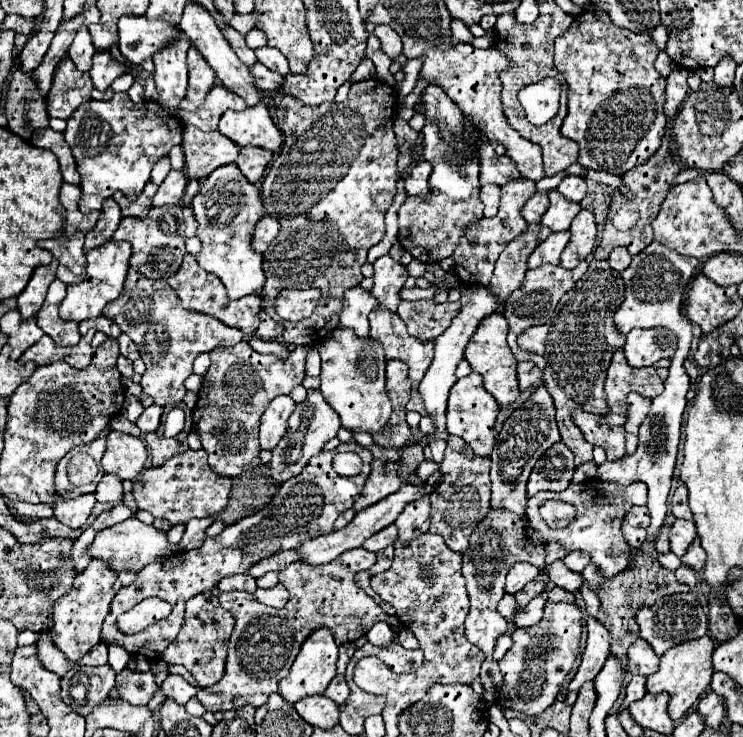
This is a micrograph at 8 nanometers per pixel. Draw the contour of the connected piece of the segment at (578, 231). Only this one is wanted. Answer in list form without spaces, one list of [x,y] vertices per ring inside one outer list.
[[[581,209],[581,213],[571,223],[571,239],[561,253],[561,265],[565,269],[573,269],[581,259],[587,259],[595,249],[595,217],[591,211]]]

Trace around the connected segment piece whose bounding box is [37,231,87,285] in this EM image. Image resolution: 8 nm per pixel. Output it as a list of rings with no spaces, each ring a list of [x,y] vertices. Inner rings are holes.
[[[73,233],[73,235],[63,235],[63,237],[55,237],[55,239],[43,239],[37,245],[51,251],[53,257],[59,261],[57,267],[57,279],[73,285],[83,281],[85,277],[85,253],[83,253],[83,241],[85,235],[83,233]]]

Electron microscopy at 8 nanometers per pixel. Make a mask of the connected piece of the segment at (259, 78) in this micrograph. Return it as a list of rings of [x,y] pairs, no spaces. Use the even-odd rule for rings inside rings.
[[[257,61],[257,65],[251,65],[249,71],[251,71],[253,81],[255,81],[255,85],[257,85],[259,89],[275,91],[275,89],[279,89],[279,85],[281,85],[281,81],[283,81],[283,75],[277,75],[277,73],[269,71],[269,69],[267,69],[265,65],[261,65],[259,61]]]

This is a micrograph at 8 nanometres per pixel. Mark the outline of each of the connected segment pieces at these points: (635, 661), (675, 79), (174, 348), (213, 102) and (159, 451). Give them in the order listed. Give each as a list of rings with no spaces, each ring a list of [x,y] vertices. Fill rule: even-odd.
[[[637,639],[629,647],[627,657],[629,657],[629,669],[627,671],[631,675],[645,675],[647,677],[647,675],[655,673],[659,667],[659,655],[643,639]]]
[[[677,67],[669,77],[667,77],[667,101],[663,105],[663,111],[665,111],[665,117],[667,119],[673,119],[679,111],[679,105],[681,101],[685,99],[685,95],[689,93],[689,85],[687,85],[687,69],[683,67]]]
[[[129,269],[123,293],[103,309],[103,315],[115,321],[123,333],[137,345],[145,363],[141,379],[143,393],[153,397],[157,405],[173,405],[183,401],[187,389],[183,381],[193,373],[193,359],[199,353],[213,351],[215,347],[237,345],[245,335],[239,329],[231,329],[215,317],[183,309],[179,297],[165,279],[147,279],[139,271]]]
[[[217,85],[209,91],[209,95],[203,101],[203,105],[199,107],[199,111],[189,113],[189,111],[181,109],[177,113],[177,119],[181,119],[183,123],[189,123],[189,125],[195,125],[201,131],[215,131],[217,123],[219,123],[219,117],[223,115],[225,109],[239,111],[239,109],[245,109],[245,107],[247,107],[247,103],[239,95],[235,95],[229,89],[223,89],[221,85]]]
[[[181,405],[181,409],[185,411],[187,421],[185,421],[185,429],[183,429],[179,435],[171,437],[171,439],[165,439],[165,437],[161,435],[161,431],[153,431],[153,433],[147,433],[147,435],[145,435],[145,443],[147,443],[149,451],[151,451],[153,467],[163,465],[169,457],[173,457],[173,455],[183,453],[185,449],[189,449],[189,447],[187,447],[187,435],[189,435],[189,431],[191,431],[191,427],[193,427],[193,417],[191,417],[191,409],[187,409],[185,405]]]

